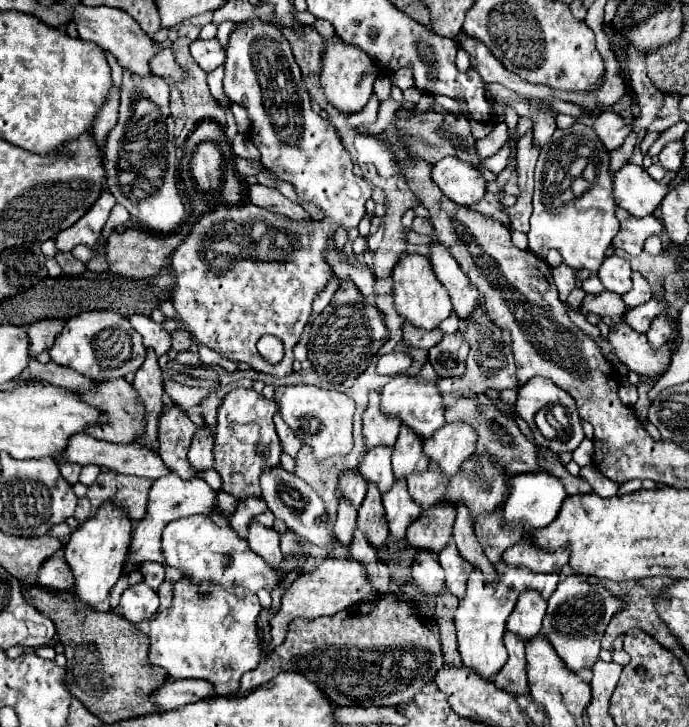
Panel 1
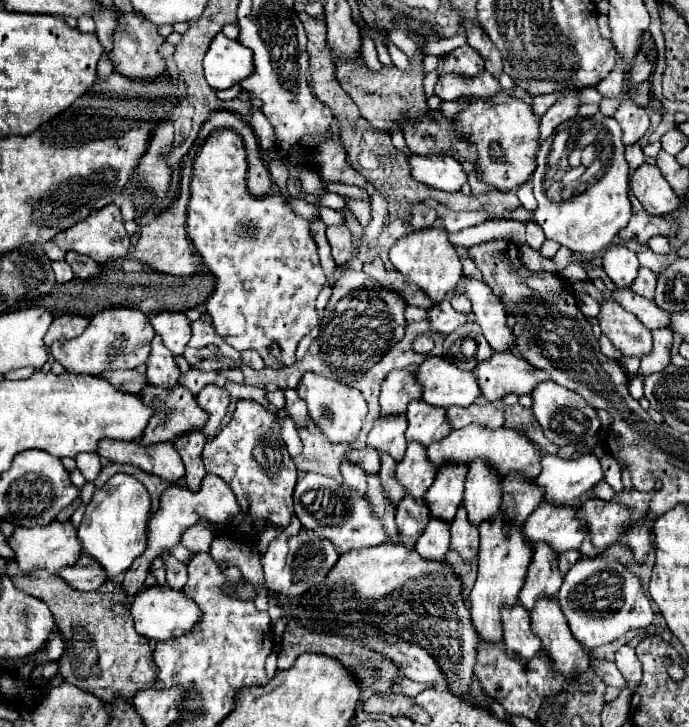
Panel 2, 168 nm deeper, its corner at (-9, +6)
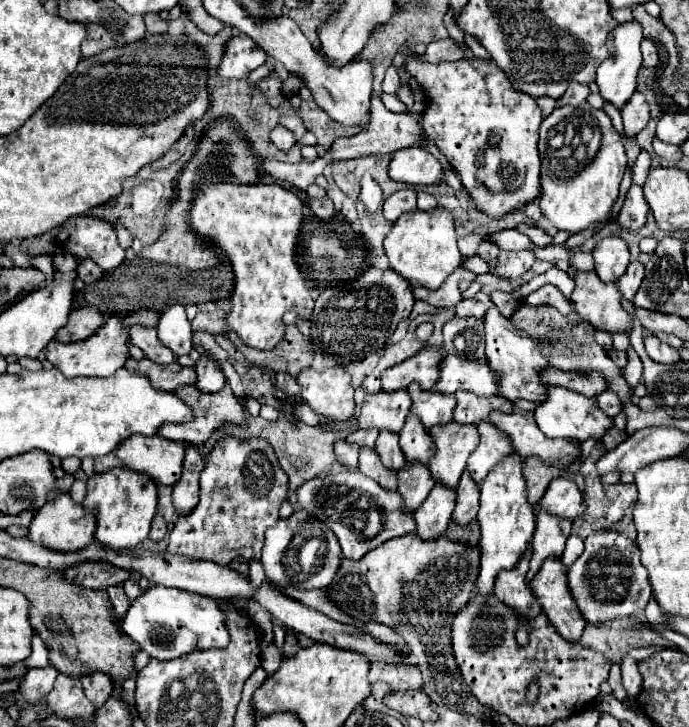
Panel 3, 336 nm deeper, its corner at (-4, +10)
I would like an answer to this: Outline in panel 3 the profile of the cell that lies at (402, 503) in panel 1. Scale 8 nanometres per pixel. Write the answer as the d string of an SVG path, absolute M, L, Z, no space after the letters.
M409 414L401 434L399 434L399 444L401 450L405 454L405 460L409 464L429 464L429 460L433 458L433 442L429 438L429 434L425 434L425 430L421 430L421 422L417 422L417 418L413 418L413 414Z

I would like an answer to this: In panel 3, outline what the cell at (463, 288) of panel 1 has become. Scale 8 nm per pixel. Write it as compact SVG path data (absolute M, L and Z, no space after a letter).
M493 304L483 318L485 324L485 346L487 346L487 364L493 370L493 374L499 378L497 382L497 396L507 398L511 402L525 398L533 402L541 402L545 398L547 386L539 380L539 372L543 368L549 368L551 364L547 362L545 356L541 356L537 342L533 342L529 336L521 334L513 324L501 316L497 306Z

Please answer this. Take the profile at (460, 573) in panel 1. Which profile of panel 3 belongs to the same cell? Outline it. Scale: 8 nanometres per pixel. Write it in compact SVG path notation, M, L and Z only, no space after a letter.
M467 470L461 476L461 482L455 492L457 492L457 500L451 518L457 526L467 526L471 520L475 520L479 510L479 486L469 478Z

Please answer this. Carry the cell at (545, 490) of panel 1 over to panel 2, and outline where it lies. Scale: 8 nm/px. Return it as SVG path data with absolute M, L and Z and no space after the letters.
M594 454L578 460L564 460L558 456L542 458L542 474L536 484L546 490L544 500L554 504L578 504L580 494L592 490L604 480L604 470Z

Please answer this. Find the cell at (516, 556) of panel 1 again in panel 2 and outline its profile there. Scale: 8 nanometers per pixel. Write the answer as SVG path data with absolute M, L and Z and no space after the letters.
M540 502L534 514L526 518L522 524L522 532L526 534L530 544L536 544L540 540L548 542L556 552L566 552L566 550L578 550L584 536L586 536L586 522L578 518L578 506L550 506L550 502Z

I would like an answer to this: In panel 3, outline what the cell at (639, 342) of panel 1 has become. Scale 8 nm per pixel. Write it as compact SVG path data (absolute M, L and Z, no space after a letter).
M577 272L571 302L577 314L595 330L605 330L609 334L627 334L633 328L633 316L623 310L617 284L601 282L595 272Z

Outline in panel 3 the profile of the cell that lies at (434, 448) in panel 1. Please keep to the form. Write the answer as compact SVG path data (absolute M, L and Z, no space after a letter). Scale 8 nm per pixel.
M459 390L455 394L455 398L457 398L457 406L453 410L453 420L459 424L477 424L491 410L501 410L505 414L511 412L511 402L501 396L477 398L475 394Z

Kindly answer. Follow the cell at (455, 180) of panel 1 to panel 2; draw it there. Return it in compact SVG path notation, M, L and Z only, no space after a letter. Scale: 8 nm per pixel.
M398 128L392 132L392 146L408 156L412 178L430 186L430 188L446 190L446 192L458 192L460 186L468 180L460 162L448 154L420 156L420 154L410 152L406 142L404 142L404 136Z

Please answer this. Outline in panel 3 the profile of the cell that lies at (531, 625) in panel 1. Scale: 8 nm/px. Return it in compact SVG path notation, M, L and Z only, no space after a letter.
M545 510L537 512L537 528L531 540L531 568L527 572L527 582L533 580L533 576L541 570L543 562L547 558L559 558L565 548L565 540L571 532L571 522L565 522L563 518L553 518L551 514L545 514Z

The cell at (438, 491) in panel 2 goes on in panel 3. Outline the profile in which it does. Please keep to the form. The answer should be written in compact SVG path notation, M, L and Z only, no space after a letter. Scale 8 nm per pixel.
M449 422L445 426L435 426L433 430L429 430L429 434L437 448L435 456L429 462L431 478L455 490L465 470L469 454L477 448L479 442L477 426Z

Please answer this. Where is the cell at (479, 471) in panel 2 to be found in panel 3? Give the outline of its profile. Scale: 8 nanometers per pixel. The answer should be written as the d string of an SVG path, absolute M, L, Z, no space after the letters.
M481 422L477 428L481 434L481 442L469 456L467 470L471 478L477 484L481 484L487 478L487 474L497 464L501 464L509 456L509 452L513 452L513 446L509 446L509 438L505 438L505 434L501 434L499 430L493 430L489 422Z

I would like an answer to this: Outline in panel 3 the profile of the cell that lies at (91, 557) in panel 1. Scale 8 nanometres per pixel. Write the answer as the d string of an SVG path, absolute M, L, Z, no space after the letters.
M117 468L103 474L95 474L87 482L87 496L83 500L85 510L95 512L97 518L97 530L95 530L95 542L103 548L121 552L121 550L133 550L137 544L141 544L151 528L151 520L157 514L157 486L147 476L129 470L129 468Z

